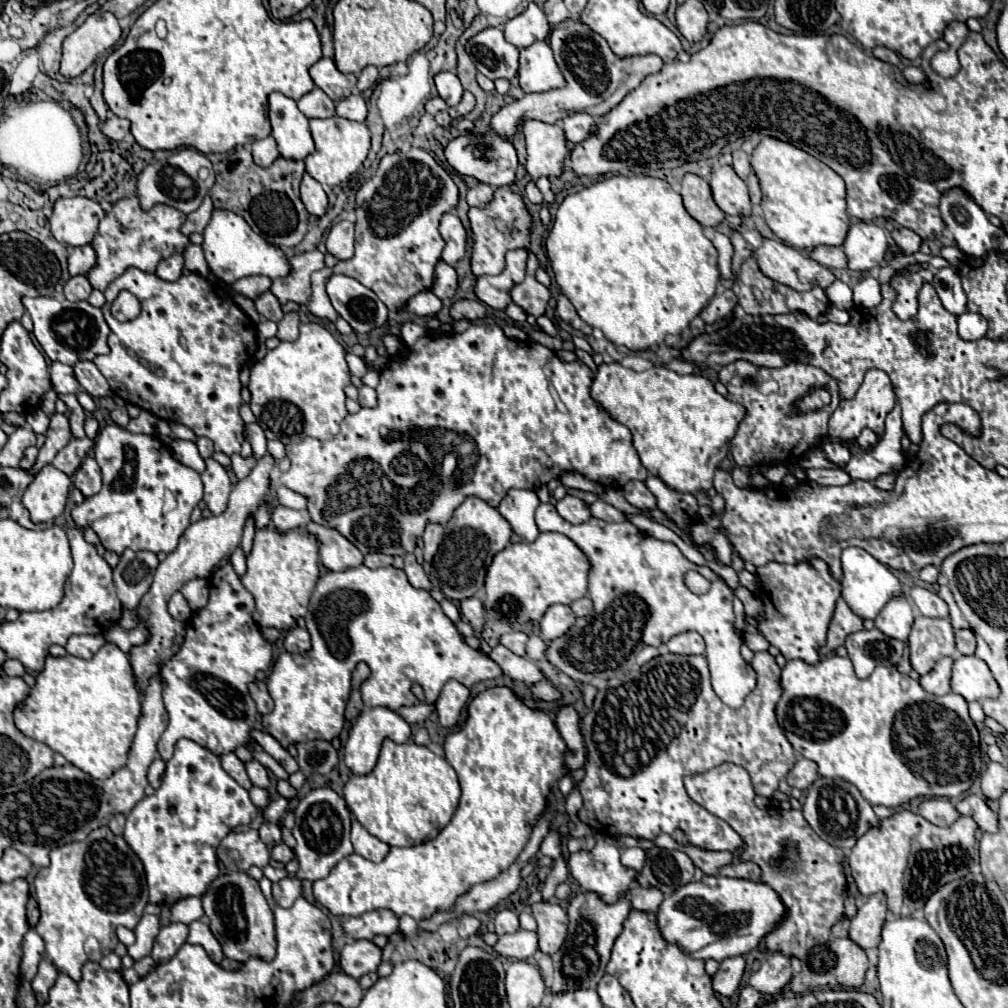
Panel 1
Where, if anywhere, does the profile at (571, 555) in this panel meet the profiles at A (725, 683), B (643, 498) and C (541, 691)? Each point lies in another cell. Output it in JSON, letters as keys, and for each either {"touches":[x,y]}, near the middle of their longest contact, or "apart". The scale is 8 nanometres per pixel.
{"A":{"touches":[579,549]},"B":"apart","C":"apart"}

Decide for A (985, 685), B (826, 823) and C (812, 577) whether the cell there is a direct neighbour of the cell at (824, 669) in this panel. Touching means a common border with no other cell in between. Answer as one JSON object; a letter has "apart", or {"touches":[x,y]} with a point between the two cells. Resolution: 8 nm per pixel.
{"A":{"touches":[960,695]},"B":{"touches":[851,783]},"C":{"touches":[805,661]}}

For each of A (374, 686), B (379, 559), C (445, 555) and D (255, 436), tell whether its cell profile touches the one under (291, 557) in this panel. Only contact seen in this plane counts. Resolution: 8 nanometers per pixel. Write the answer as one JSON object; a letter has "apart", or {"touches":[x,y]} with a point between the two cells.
{"A":{"touches":[311,594]},"B":"apart","C":"apart","D":"apart"}

